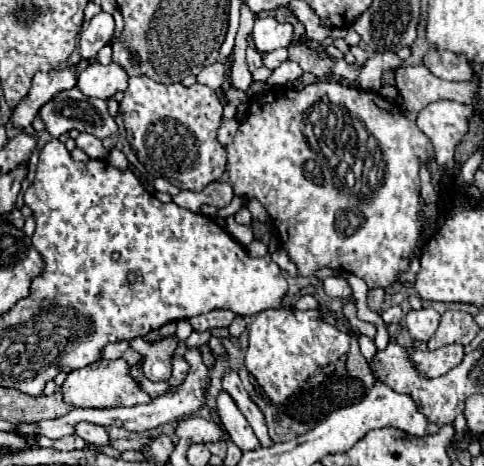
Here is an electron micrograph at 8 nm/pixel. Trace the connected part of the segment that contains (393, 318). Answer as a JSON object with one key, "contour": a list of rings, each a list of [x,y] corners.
{"contour":[[[391,306],[391,308],[387,308],[387,310],[381,314],[381,318],[383,318],[385,324],[401,322],[401,318],[403,318],[403,310],[401,310],[401,306]]]}

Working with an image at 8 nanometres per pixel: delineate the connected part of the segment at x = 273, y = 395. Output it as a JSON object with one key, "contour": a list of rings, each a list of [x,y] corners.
{"contour":[[[269,308],[257,314],[257,318],[249,324],[249,348],[245,352],[245,366],[249,374],[255,378],[257,386],[261,386],[263,394],[271,400],[277,414],[283,414],[283,408],[289,396],[305,392],[307,388],[319,388],[325,384],[327,376],[323,372],[325,366],[339,360],[349,352],[351,336],[337,330],[333,324],[327,324],[319,310],[297,310],[297,308]]]}

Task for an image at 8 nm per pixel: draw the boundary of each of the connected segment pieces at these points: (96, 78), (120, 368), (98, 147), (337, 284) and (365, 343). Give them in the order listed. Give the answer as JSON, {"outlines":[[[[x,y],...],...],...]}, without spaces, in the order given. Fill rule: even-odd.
{"outlines":[[[[111,62],[111,64],[89,64],[77,80],[77,88],[85,94],[85,96],[93,96],[93,98],[101,98],[101,100],[109,100],[115,92],[125,92],[127,90],[127,72],[125,68],[121,68],[119,64]]],[[[97,360],[81,370],[73,370],[61,386],[63,398],[67,404],[77,408],[119,408],[119,406],[135,406],[135,404],[149,404],[151,396],[135,384],[135,378],[129,372],[129,364],[119,360]]],[[[79,136],[77,138],[77,148],[81,148],[89,158],[99,158],[99,160],[105,160],[107,158],[107,150],[103,148],[101,140],[95,138],[95,136]]],[[[331,276],[323,280],[323,290],[331,298],[351,298],[351,288],[341,276]]],[[[361,336],[361,338],[359,338],[359,348],[361,348],[361,354],[365,356],[365,360],[367,360],[367,364],[369,364],[369,370],[375,372],[375,370],[373,370],[373,364],[371,364],[371,360],[375,358],[375,352],[377,352],[375,344],[373,344],[367,336]]]]}

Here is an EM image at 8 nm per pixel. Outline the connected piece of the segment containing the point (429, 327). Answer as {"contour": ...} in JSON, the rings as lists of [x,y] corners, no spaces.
{"contour":[[[423,308],[423,310],[411,310],[405,316],[405,326],[409,330],[409,334],[413,336],[413,340],[417,342],[427,342],[439,326],[439,312],[433,308]]]}

